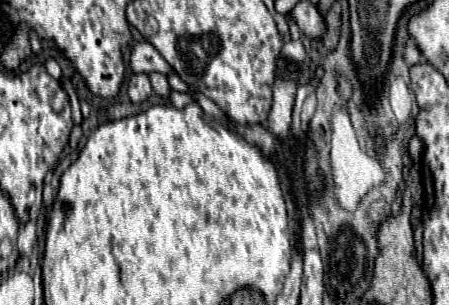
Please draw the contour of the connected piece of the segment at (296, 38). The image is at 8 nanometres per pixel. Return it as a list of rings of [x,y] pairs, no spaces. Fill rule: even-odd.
[[[288,19],[288,33],[290,33],[290,41],[282,47],[282,55],[294,59],[298,65],[304,65],[306,51],[302,45],[302,31],[298,29],[298,25],[292,19]]]

